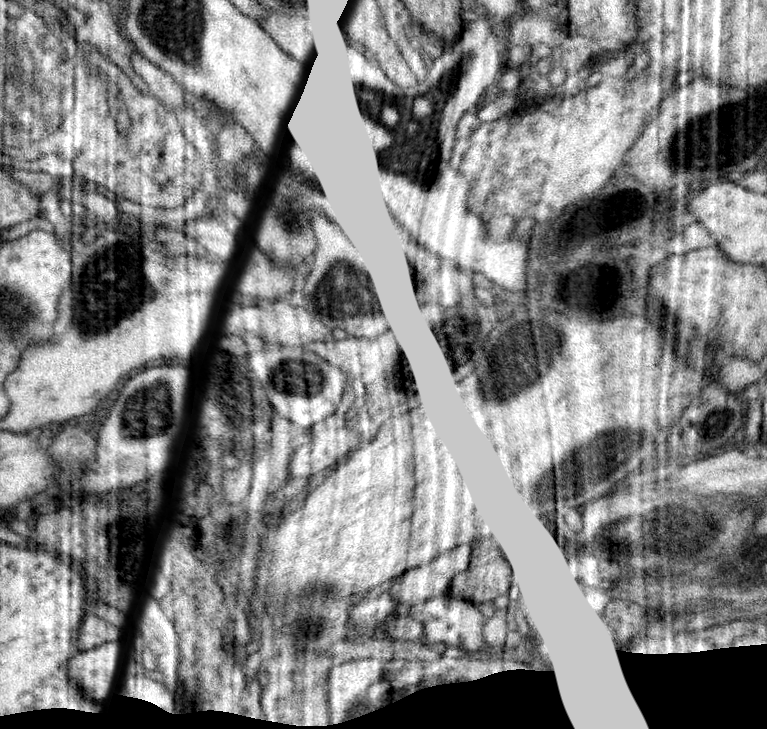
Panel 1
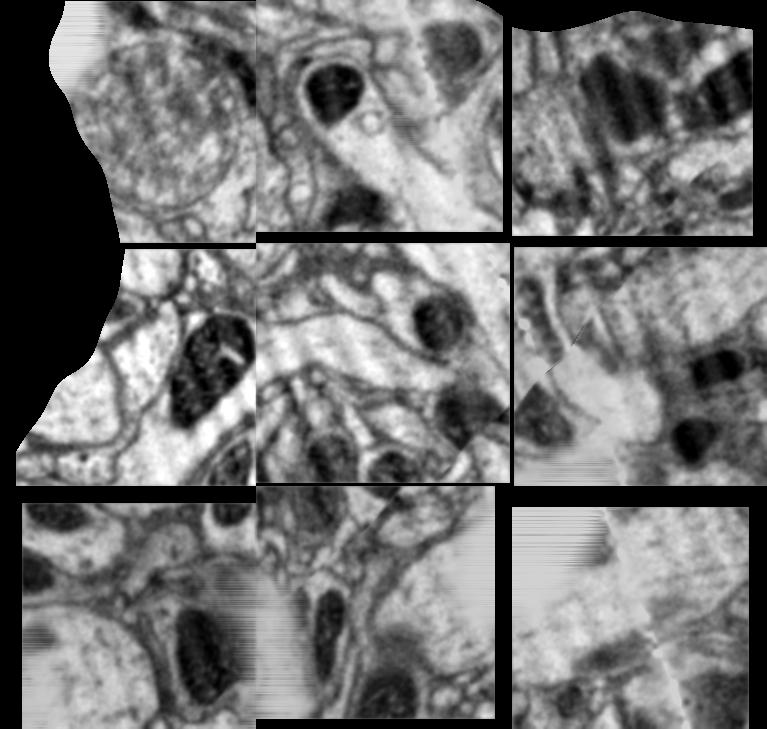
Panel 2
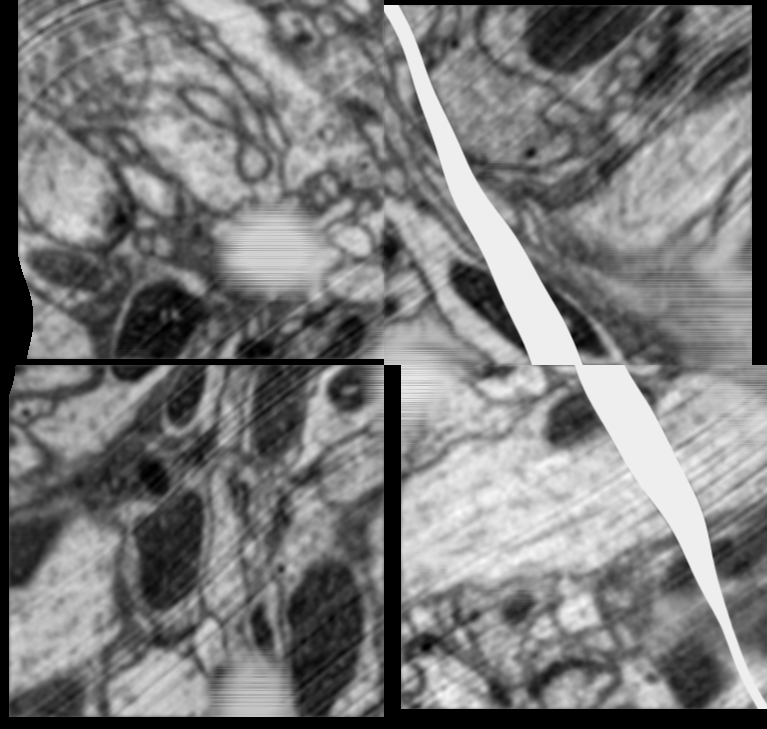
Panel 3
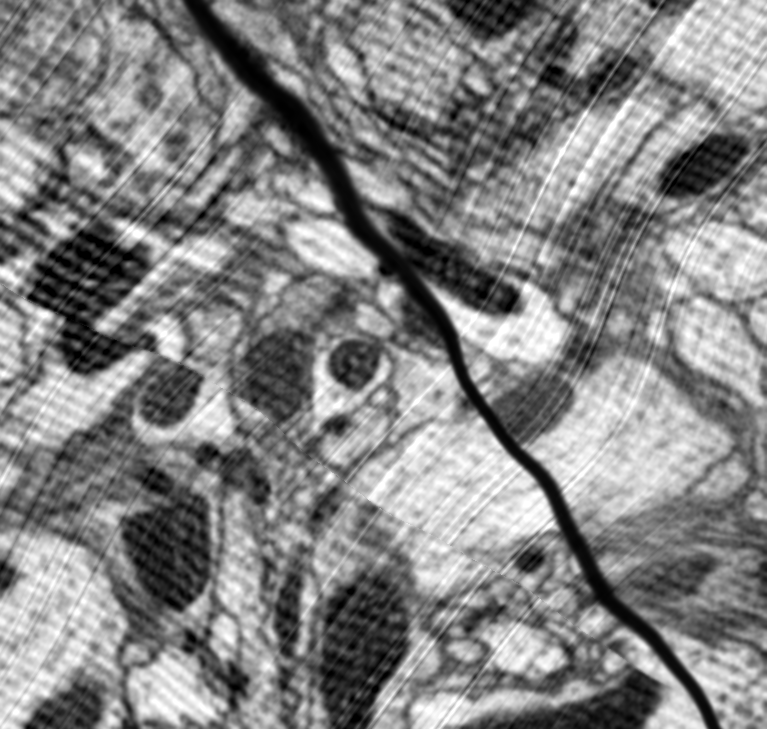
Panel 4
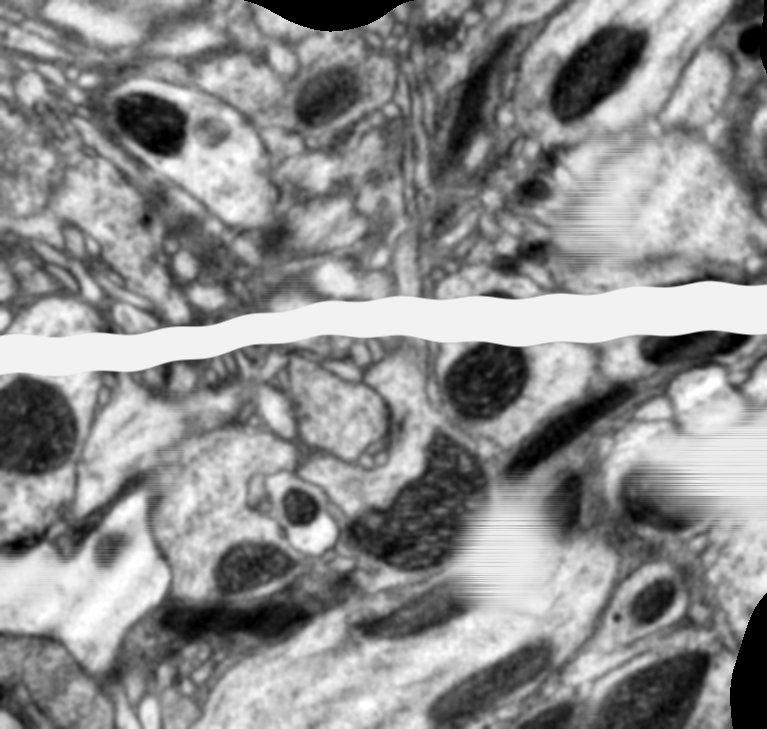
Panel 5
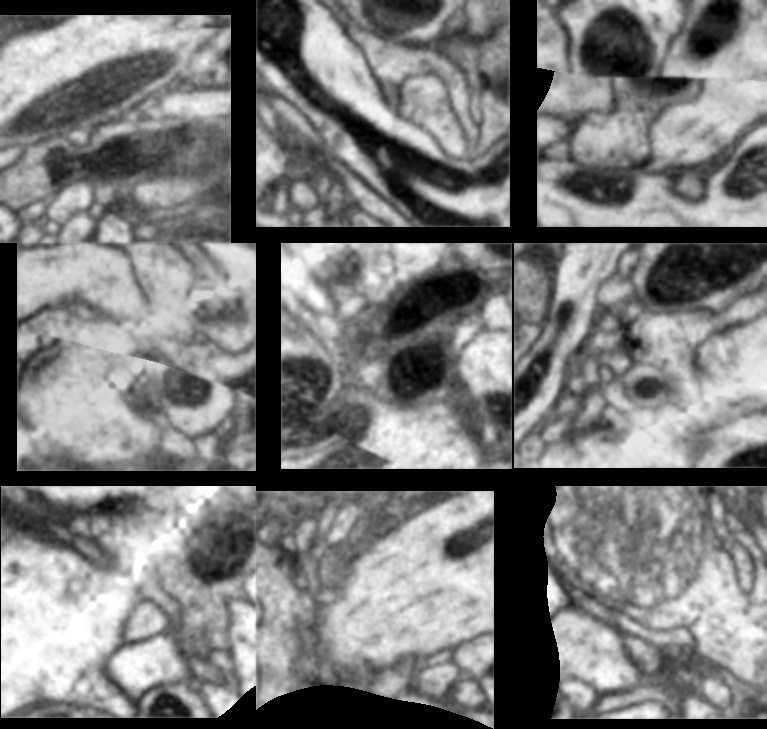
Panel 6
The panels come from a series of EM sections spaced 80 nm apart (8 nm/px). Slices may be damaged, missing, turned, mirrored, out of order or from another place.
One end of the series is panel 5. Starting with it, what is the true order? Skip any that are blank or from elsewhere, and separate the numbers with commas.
5, 6, 1, 2, 4, 3

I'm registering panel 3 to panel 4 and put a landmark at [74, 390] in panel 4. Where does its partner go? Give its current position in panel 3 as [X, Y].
[122, 395]

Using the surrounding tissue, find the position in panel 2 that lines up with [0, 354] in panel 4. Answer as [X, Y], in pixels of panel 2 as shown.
[107, 409]

